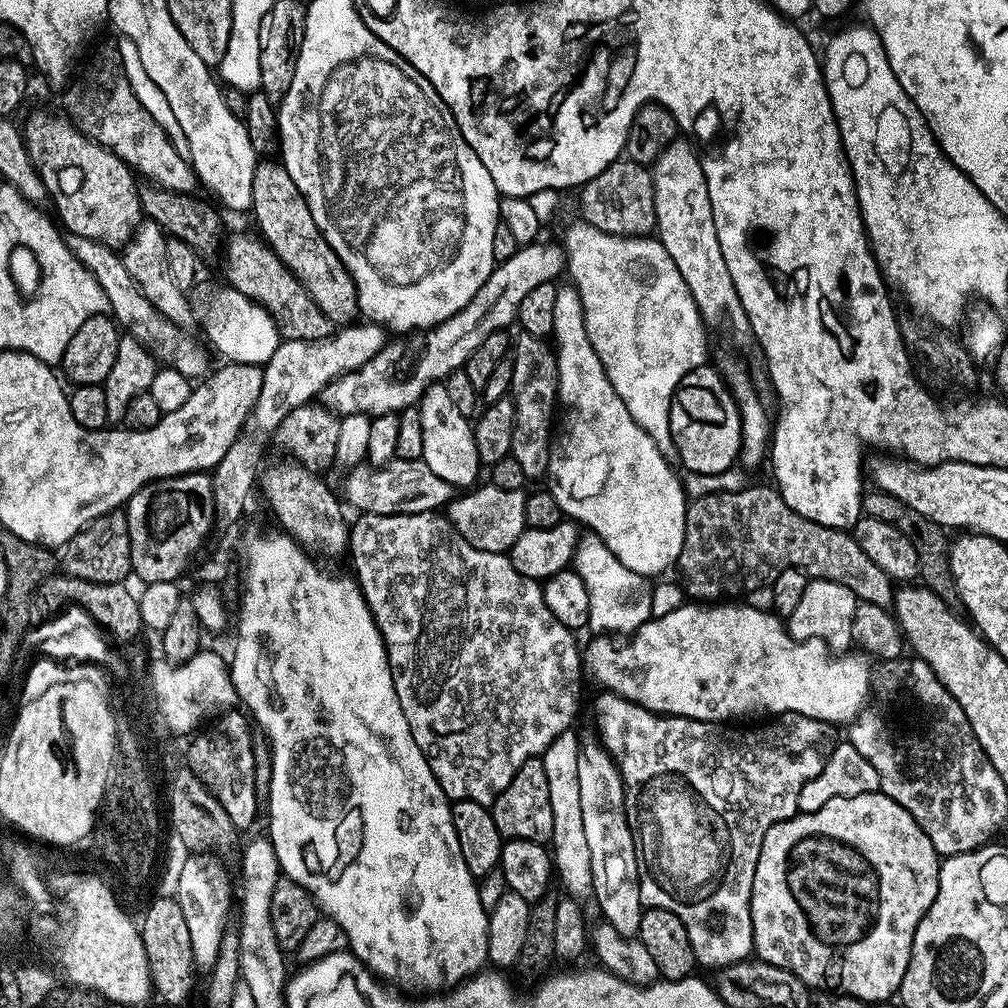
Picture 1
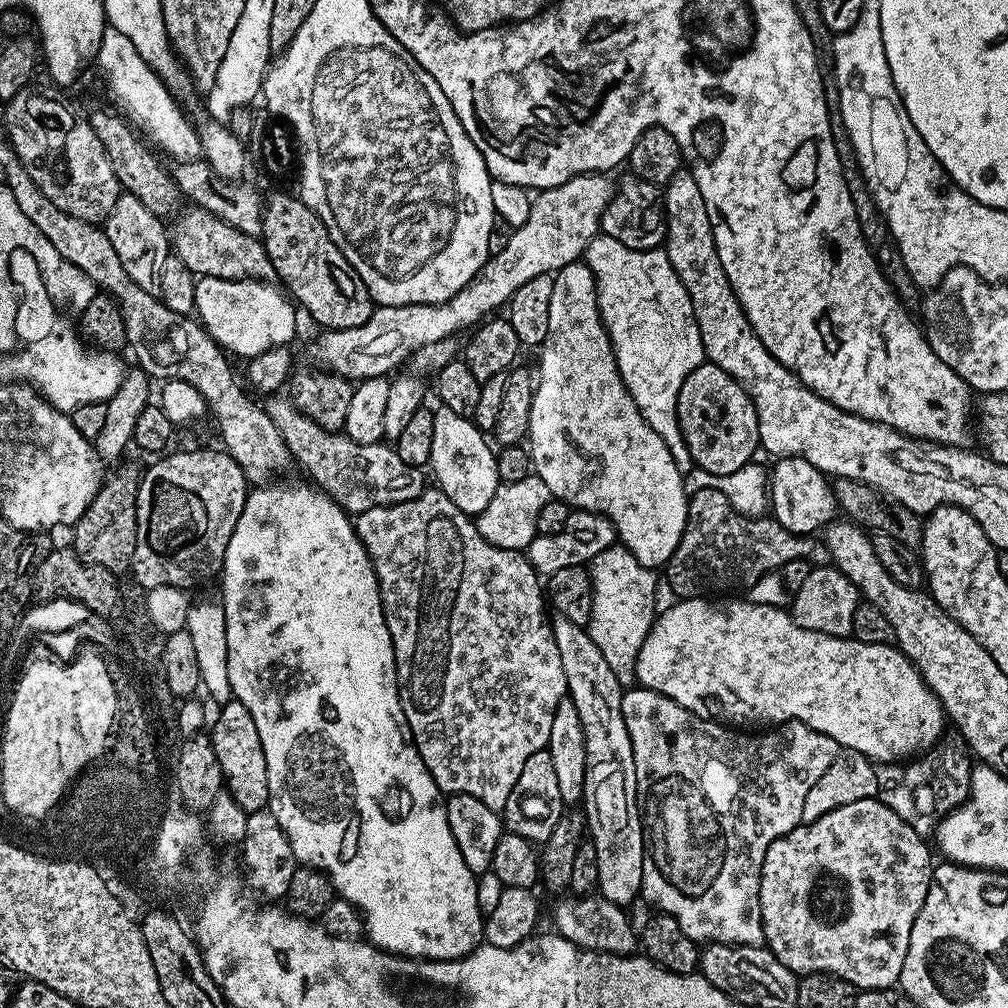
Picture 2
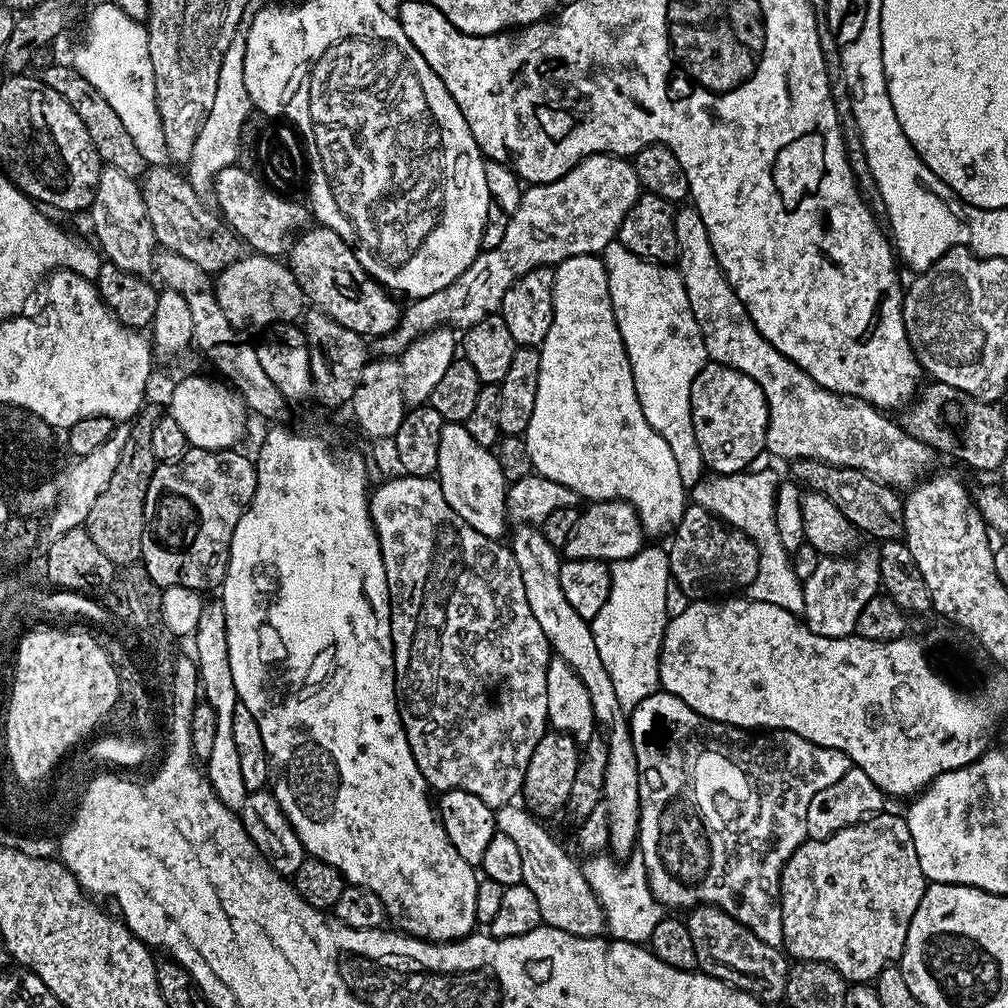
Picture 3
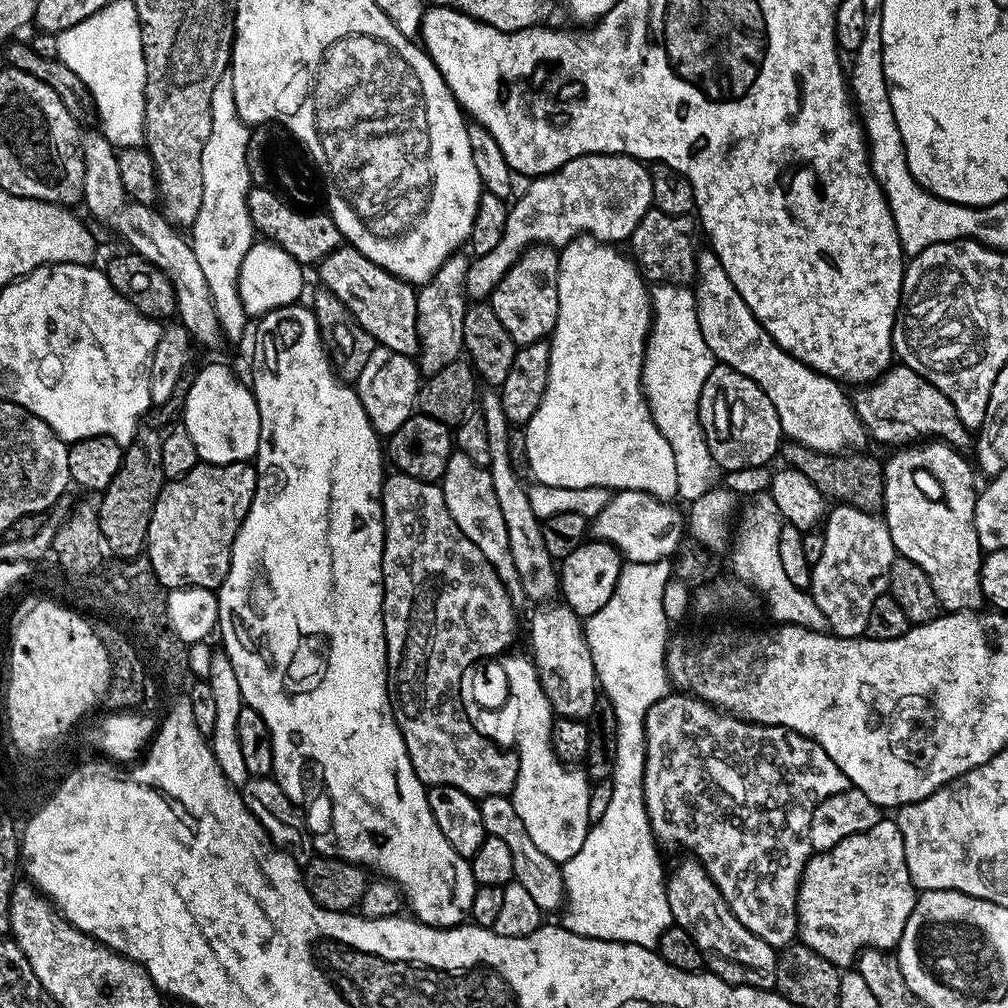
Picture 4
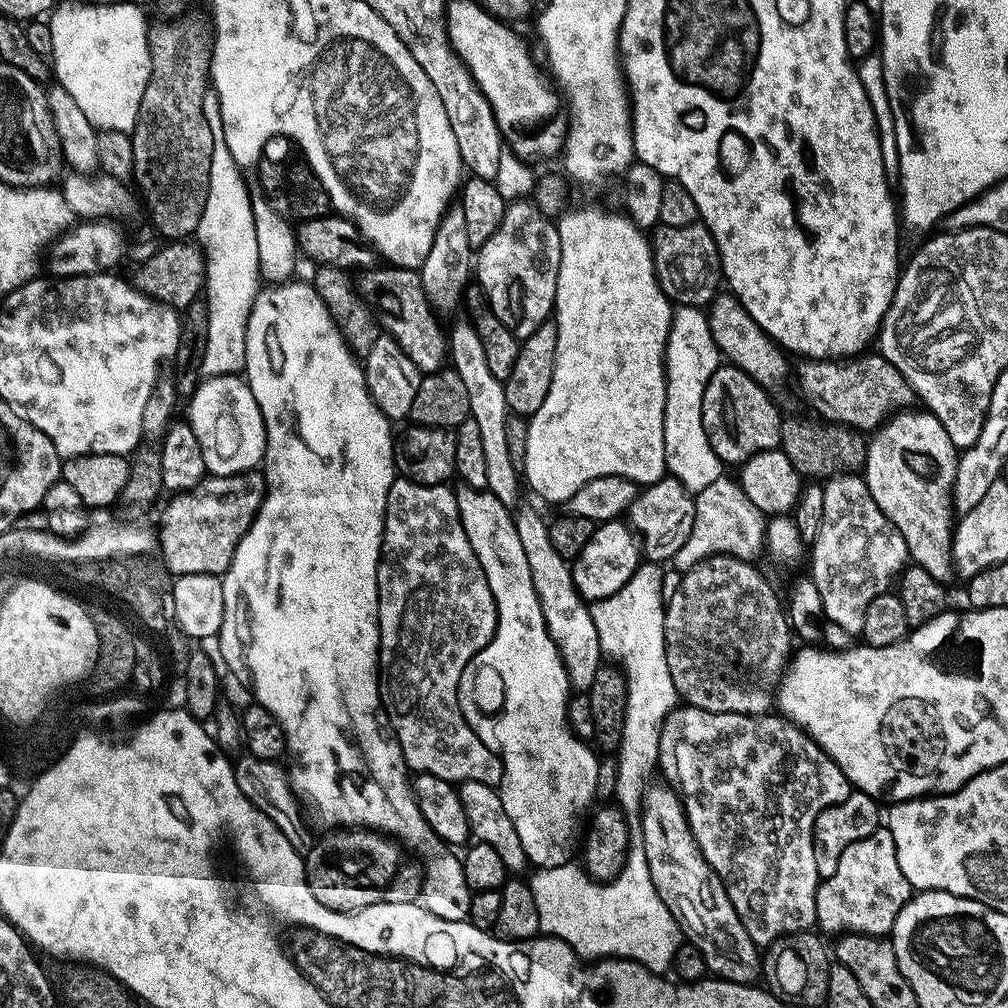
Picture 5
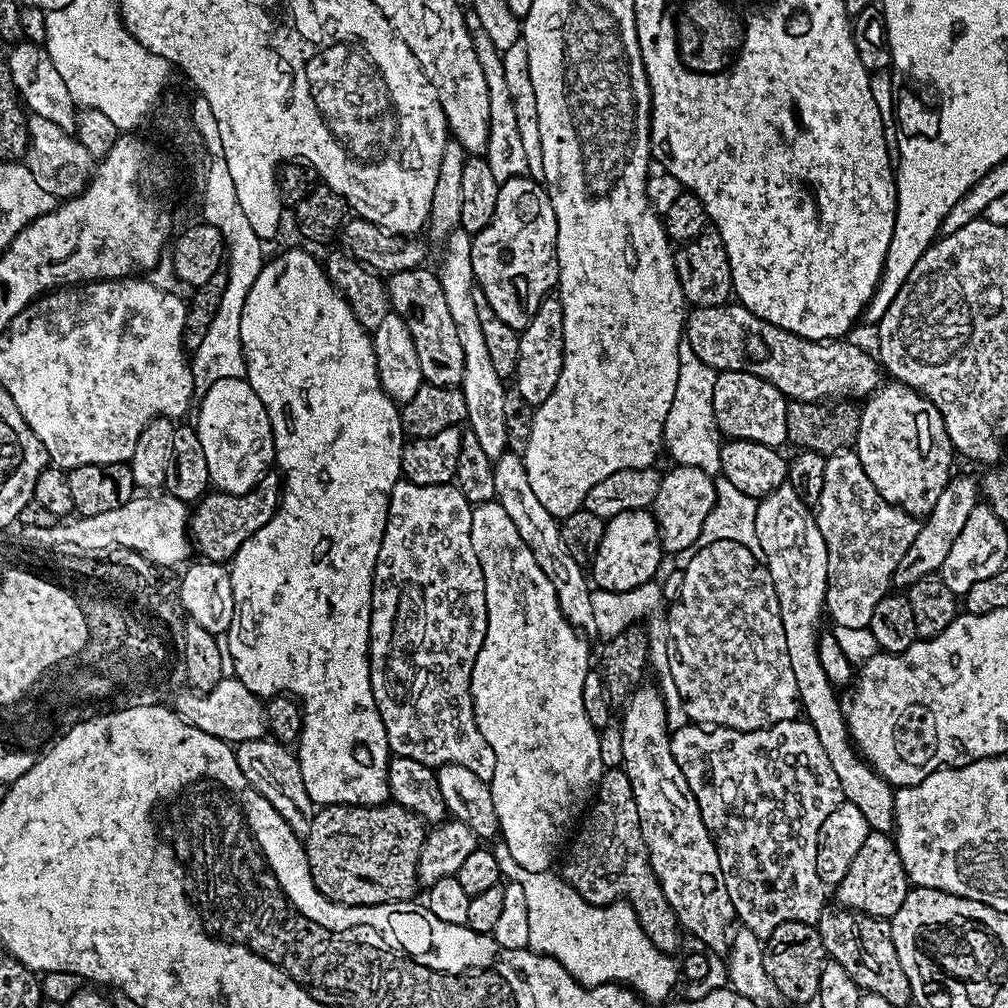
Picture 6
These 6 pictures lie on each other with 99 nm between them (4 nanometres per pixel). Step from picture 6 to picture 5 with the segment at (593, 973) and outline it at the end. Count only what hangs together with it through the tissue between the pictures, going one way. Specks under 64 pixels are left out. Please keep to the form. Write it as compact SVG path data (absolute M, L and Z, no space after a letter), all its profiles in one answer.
M629 847L624 865L620 867L619 874L611 882L593 880L587 871L579 863L577 864L569 862L557 868L533 871L530 887L534 894L534 906L538 906L540 932L556 940L566 941L577 956L592 962L601 958L633 960L651 972L667 973L672 968L672 959L682 943L682 933L680 923L672 917L666 902L658 898L658 890L654 890L654 882L650 878L650 866L646 862L643 847Z

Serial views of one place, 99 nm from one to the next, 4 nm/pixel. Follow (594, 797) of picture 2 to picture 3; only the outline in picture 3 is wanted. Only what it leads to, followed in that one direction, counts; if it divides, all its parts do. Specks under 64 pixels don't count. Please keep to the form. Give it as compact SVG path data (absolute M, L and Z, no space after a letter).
M516 524L513 529L510 547L514 562L518 562L518 571L522 574L522 587L526 590L526 602L530 602L530 614L534 614L538 626L542 626L542 634L546 634L551 651L559 659L565 660L574 670L574 674L578 674L582 686L586 686L594 718L608 741L602 801L606 806L610 830L608 848L613 857L627 857L637 851L640 835L640 772L636 768L629 717L626 715L626 709L618 702L618 694L614 694L614 682L610 682L606 666L602 666L598 646L594 646L591 623L578 618L578 613L570 607L570 602L566 602L566 594L562 594L561 553L554 546L550 546L550 542L546 542L539 527Z

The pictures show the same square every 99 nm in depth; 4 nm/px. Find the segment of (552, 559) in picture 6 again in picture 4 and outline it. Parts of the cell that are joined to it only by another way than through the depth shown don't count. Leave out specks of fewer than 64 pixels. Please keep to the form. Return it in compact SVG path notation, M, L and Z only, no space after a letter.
M548 602L532 616L528 640L532 643L531 659L544 687L546 698L556 716L569 716L587 721L598 695L596 667L590 646L584 637L581 617L574 614L563 602Z

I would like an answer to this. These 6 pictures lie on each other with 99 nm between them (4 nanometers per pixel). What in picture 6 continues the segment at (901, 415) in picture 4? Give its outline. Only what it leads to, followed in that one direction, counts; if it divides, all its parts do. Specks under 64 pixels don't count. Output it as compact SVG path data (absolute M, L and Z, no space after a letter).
M729 302L722 306L692 308L686 316L686 342L717 373L745 372L763 380L769 380L789 401L802 402L863 402L881 387L882 365L875 355L864 348L851 344L851 339L807 340L793 332L782 330L762 318L739 302Z

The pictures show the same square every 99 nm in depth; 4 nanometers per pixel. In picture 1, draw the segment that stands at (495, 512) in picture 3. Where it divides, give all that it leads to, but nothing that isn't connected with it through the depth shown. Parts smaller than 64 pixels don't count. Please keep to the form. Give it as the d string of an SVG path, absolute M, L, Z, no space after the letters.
M443 382L430 385L420 395L418 407L422 418L422 459L426 466L430 466L430 470L434 470L438 478L446 478L446 482L450 482L453 489L471 489L481 479L479 476L482 465L478 458L478 446L474 442L473 425L469 417L462 415L450 403Z

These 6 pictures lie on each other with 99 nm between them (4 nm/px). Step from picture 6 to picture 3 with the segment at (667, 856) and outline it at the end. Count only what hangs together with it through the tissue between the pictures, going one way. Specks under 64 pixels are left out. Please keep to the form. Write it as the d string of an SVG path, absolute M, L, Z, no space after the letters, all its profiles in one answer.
M697 906L687 913L686 923L690 930L690 939L694 941L694 954L698 954L696 968L707 976L726 982L731 988L748 992L772 1006L775 1000L784 1000L786 978L790 960L780 948L762 942L750 929L742 926L730 914L721 908Z

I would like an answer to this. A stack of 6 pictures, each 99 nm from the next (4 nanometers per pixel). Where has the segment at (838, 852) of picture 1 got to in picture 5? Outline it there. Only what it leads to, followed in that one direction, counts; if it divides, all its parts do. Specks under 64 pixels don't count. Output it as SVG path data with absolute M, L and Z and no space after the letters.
M881 826L866 838L846 846L838 870L821 879L816 887L816 924L821 933L861 932L867 936L887 937L896 925L902 906L906 906L913 895L914 889L906 882L902 866L898 866L894 838L887 827Z

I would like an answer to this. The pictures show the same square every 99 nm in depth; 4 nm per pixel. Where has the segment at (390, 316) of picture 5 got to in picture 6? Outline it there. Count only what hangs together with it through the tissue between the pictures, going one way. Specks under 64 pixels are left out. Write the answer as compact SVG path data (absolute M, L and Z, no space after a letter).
M428 266L402 270L398 274L387 277L388 303L391 311L404 319L406 327L410 330L410 338L414 338L414 350L418 350L418 362L424 375L424 383L434 386L459 386L462 382L464 369L464 355L462 354L462 341L458 339L458 329L454 327L454 318L446 306L446 294L442 294L439 275L432 272Z

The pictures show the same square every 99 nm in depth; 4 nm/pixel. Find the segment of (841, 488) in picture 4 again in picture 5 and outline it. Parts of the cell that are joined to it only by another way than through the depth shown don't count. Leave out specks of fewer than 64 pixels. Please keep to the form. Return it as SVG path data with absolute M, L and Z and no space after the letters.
M792 416L789 420L787 417L780 422L779 449L786 454L786 458L790 458L790 462L794 462L801 477L831 478L845 470L863 469L864 460L868 456L868 440L865 433L854 428L845 428L843 424L835 422L812 420Z

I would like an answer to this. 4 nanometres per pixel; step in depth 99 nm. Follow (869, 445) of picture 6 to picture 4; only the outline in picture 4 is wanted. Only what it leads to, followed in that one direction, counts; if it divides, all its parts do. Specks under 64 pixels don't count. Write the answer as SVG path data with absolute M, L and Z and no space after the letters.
M916 442L911 446L901 447L887 461L883 461L884 469L884 506L882 509L882 519L888 525L890 530L890 538L894 542L897 553L904 556L908 560L913 560L918 566L922 566L922 570L926 570L926 574L930 578L930 586L934 586L934 594L938 594L938 602L941 609L944 610L976 610L979 604L985 603L984 591L980 585L980 562L982 559L982 549L978 542L978 534L974 526L974 510L976 509L976 498L978 495L978 483L972 477L974 468L971 463L969 465L964 461L965 453L957 450L950 444L943 442Z

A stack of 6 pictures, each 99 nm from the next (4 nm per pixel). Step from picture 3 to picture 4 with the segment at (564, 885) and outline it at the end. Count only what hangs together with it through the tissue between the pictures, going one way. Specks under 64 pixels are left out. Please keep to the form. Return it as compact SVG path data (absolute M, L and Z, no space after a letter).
M486 796L479 801L480 813L482 814L482 826L485 833L494 838L502 838L506 846L510 846L510 855L514 858L514 880L525 888L538 902L541 913L548 914L561 907L565 903L564 874L561 865L556 864L538 846L530 834L526 834L526 826L522 826L522 818L518 818L518 810L514 810L511 799L508 796Z

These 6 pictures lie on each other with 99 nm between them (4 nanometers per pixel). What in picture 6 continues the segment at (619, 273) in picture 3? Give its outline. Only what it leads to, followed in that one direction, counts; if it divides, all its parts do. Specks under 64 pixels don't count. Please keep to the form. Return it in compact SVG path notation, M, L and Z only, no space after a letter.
M687 342L681 343L678 354L678 386L674 390L674 402L670 414L666 414L662 448L672 455L671 463L676 466L690 466L710 477L720 472L720 449L722 433L714 418L714 382L717 378L715 368L706 366L698 354L694 354Z

